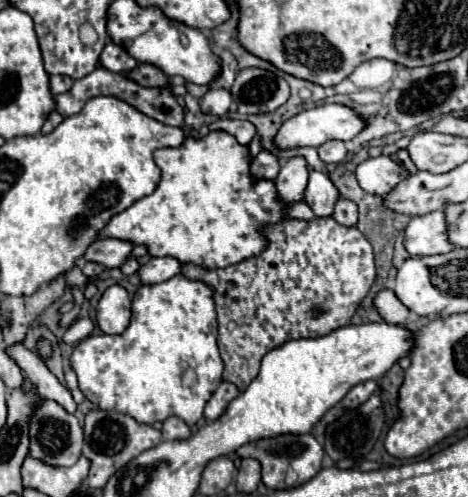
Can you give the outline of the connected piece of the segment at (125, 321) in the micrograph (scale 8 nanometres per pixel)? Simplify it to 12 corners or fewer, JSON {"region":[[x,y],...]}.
{"region":[[112,285],[96,307],[106,335],[118,335],[130,325],[130,295]]}

